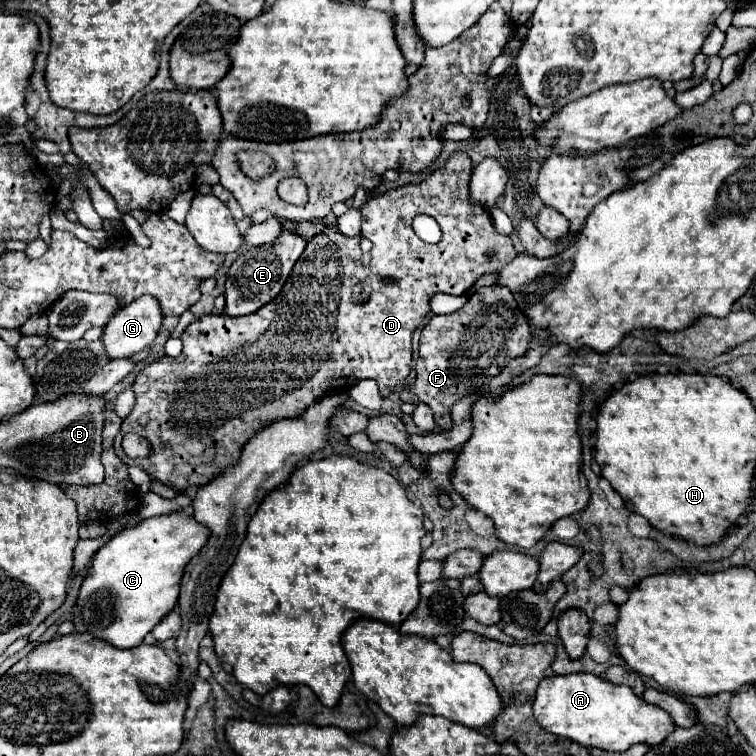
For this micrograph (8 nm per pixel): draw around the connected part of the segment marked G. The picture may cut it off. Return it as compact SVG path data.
M140 296L138 300L134 300L132 304L120 308L104 326L104 332L100 336L104 350L108 354L110 360L116 358L130 358L136 352L148 348L152 344L152 340L156 338L158 330L162 324L162 312L160 312L160 304L158 300L154 300L154 296Z

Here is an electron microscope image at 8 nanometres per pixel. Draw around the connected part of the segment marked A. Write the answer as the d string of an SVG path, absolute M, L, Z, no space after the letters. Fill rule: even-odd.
M566 674L546 676L538 684L534 700L534 718L550 734L578 742L580 746L598 746L602 750L628 750L632 744L646 742L656 746L674 732L670 716L638 698L628 686L612 684L594 674Z

